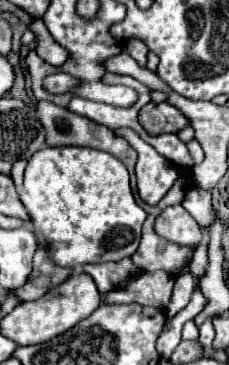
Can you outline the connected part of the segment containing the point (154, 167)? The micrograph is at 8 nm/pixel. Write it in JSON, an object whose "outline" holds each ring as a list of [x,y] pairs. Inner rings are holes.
{"outline":[[[118,129],[114,133],[124,137],[130,143],[130,147],[134,147],[138,153],[140,175],[136,175],[136,177],[138,177],[140,197],[150,205],[158,203],[158,199],[162,199],[162,195],[166,195],[166,191],[180,177],[180,171],[176,169],[174,163],[170,163],[170,159],[162,157],[152,145],[142,141],[136,131]]]}

